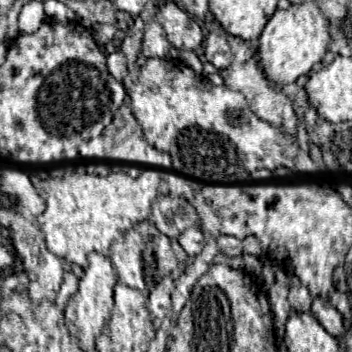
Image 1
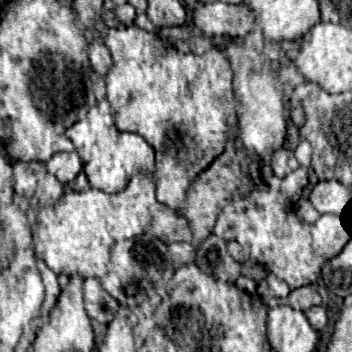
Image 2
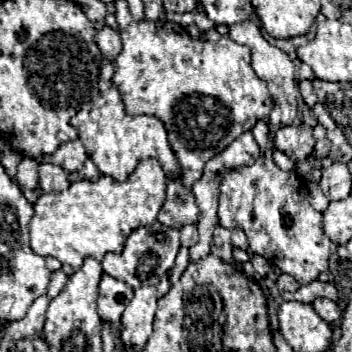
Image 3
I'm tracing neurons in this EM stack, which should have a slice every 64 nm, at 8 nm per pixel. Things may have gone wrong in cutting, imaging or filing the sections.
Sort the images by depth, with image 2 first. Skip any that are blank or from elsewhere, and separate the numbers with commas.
2, 3, 1

